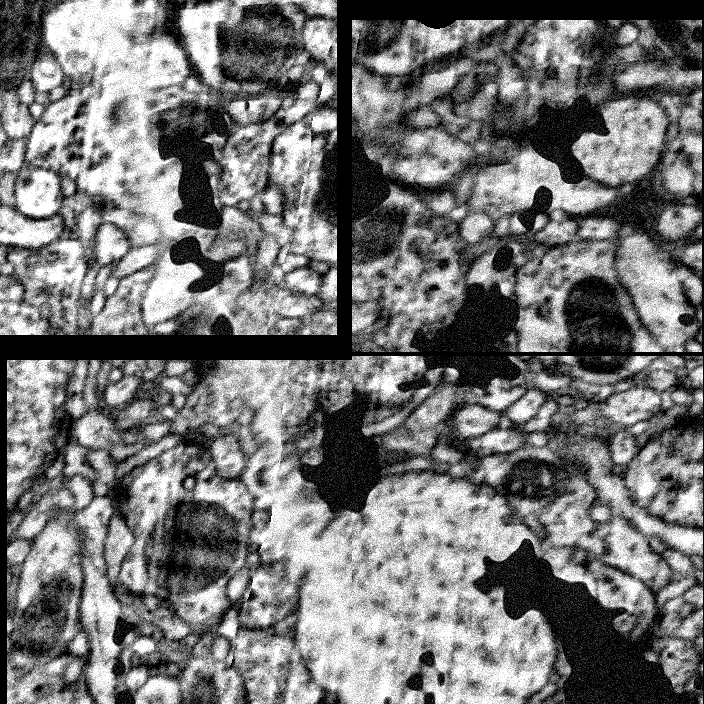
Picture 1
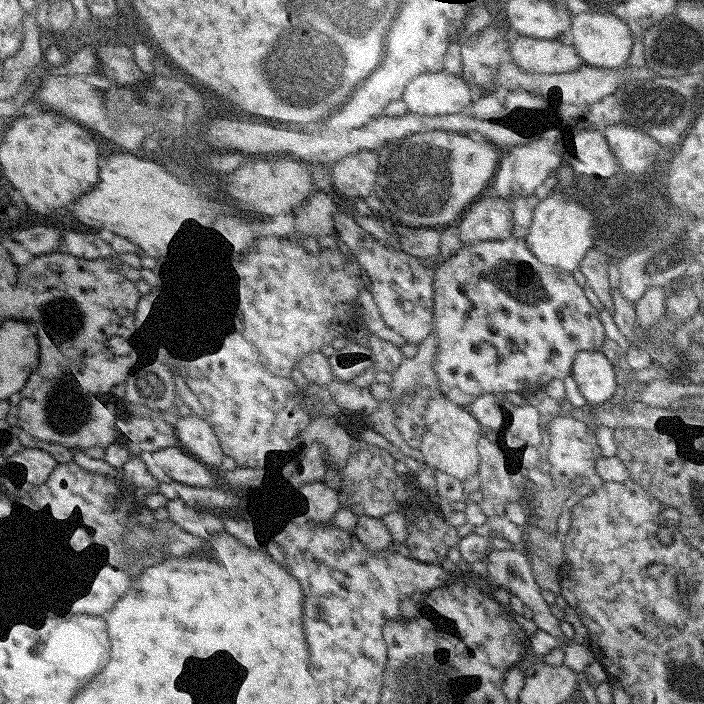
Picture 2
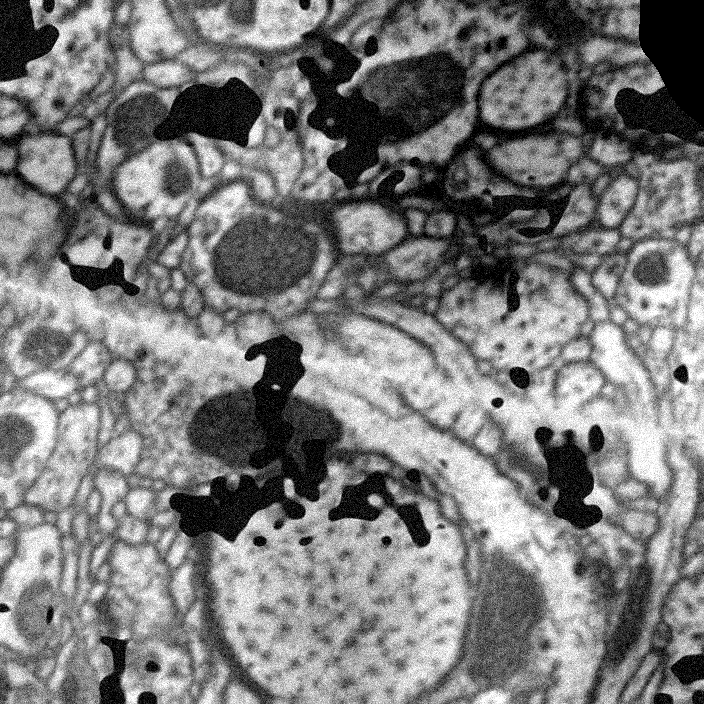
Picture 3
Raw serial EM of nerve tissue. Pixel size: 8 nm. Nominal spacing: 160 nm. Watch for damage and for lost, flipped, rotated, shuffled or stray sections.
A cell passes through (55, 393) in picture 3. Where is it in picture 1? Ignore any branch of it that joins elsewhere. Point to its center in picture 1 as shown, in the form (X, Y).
(5, 225)

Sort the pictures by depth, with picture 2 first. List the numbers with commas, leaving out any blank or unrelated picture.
2, 1, 3

